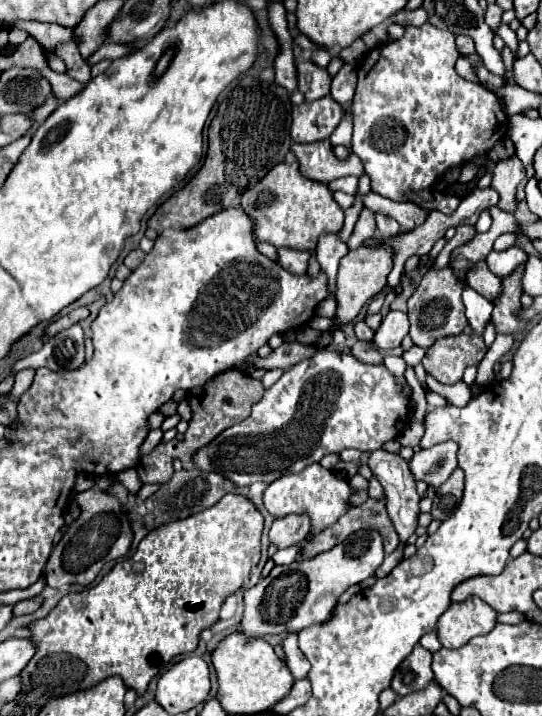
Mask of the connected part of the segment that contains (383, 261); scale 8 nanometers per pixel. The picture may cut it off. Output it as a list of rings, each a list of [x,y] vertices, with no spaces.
[[[357,248],[343,256],[341,268],[337,274],[337,320],[339,322],[351,322],[357,318],[359,310],[373,298],[377,296],[383,286],[387,284],[387,274],[391,270],[391,250],[389,248]]]

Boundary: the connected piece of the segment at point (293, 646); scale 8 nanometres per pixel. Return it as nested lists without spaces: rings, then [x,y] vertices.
[[[289,634],[283,642],[283,650],[287,656],[287,666],[293,672],[295,678],[305,678],[309,672],[309,660],[303,656],[303,652],[297,646],[297,634]]]

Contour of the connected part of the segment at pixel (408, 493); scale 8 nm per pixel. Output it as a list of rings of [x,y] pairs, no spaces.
[[[375,450],[371,452],[369,458],[369,468],[373,470],[373,474],[379,478],[381,486],[383,486],[383,494],[387,498],[387,512],[389,518],[399,534],[401,544],[407,544],[409,536],[415,532],[417,528],[417,516],[419,516],[419,494],[417,494],[417,484],[415,484],[415,476],[411,476],[411,468],[409,462],[403,460],[399,454],[387,452],[387,450]]]

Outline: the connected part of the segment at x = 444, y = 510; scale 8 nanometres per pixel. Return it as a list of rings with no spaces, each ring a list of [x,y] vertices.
[[[457,468],[449,476],[449,480],[437,488],[433,508],[431,508],[433,520],[439,520],[439,522],[447,520],[461,504],[461,496],[463,496],[463,470]]]

